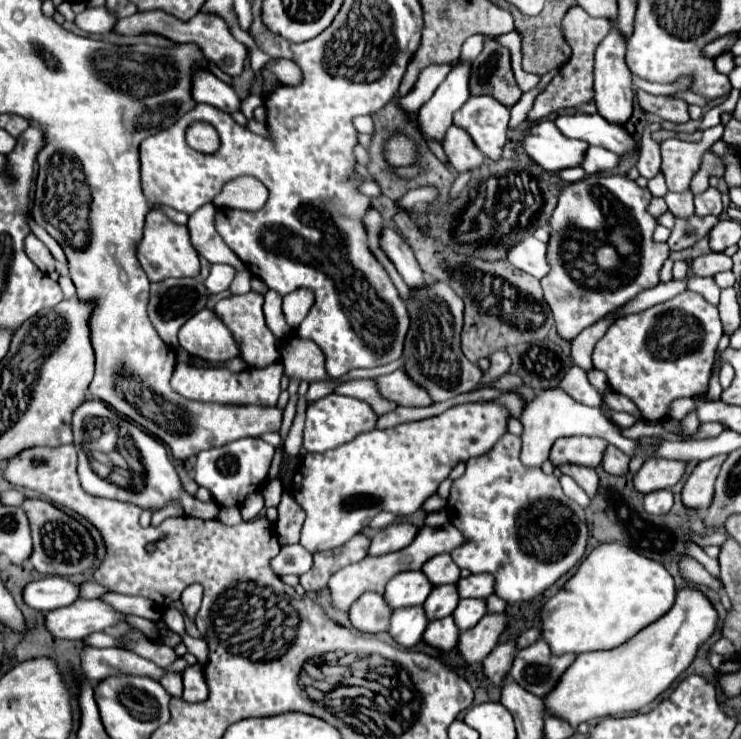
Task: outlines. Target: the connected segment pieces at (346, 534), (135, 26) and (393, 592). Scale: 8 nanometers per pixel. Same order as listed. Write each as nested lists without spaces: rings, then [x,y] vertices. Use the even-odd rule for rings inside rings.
[[[497,402],[459,404],[435,418],[407,422],[387,430],[373,430],[369,434],[359,434],[353,442],[327,450],[323,454],[305,454],[301,466],[291,480],[291,494],[307,514],[299,544],[311,552],[331,550],[343,546],[357,532],[361,532],[373,520],[373,516],[379,514],[379,510],[389,510],[399,516],[413,514],[429,496],[435,494],[437,486],[459,462],[467,462],[469,458],[487,454],[507,434],[509,418],[509,410]]]
[[[147,10],[147,12],[137,12],[137,14],[129,16],[129,18],[121,18],[117,22],[117,26],[115,26],[115,32],[117,34],[143,34],[143,32],[153,32],[153,34],[161,34],[161,36],[165,36],[169,40],[175,40],[175,42],[199,44],[203,56],[207,60],[213,60],[229,76],[241,74],[243,60],[247,56],[247,48],[231,36],[227,24],[219,16],[215,16],[215,14],[195,14],[191,20],[183,22],[183,20],[179,20],[179,18],[163,12],[163,10]]]
[[[421,570],[399,572],[387,582],[383,598],[391,610],[421,606],[427,600],[431,588],[431,582],[427,580],[427,576],[423,576]]]

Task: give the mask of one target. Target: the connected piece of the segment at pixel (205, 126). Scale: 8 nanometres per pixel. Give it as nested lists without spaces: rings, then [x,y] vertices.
[[[191,122],[185,132],[187,144],[199,152],[214,153],[220,146],[219,134],[209,122]]]

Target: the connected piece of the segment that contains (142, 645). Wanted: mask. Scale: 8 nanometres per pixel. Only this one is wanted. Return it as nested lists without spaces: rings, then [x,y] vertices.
[[[139,640],[139,646],[137,642],[133,644],[133,652],[137,652],[139,656],[143,658],[149,658],[153,660],[157,666],[161,668],[169,668],[179,656],[175,654],[173,648],[169,648],[167,644],[157,644],[157,642],[147,642],[147,640]]]

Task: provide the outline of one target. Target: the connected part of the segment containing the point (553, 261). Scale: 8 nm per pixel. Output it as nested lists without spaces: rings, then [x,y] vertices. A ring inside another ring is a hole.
[[[591,174],[561,190],[559,204],[547,220],[549,274],[541,278],[545,300],[551,306],[561,338],[573,340],[581,330],[619,308],[619,304],[659,284],[661,266],[671,250],[665,242],[653,240],[657,220],[647,212],[651,198],[649,188],[641,188],[629,176]],[[627,240],[633,240],[633,250],[627,250]],[[619,252],[635,260],[623,260]]]

